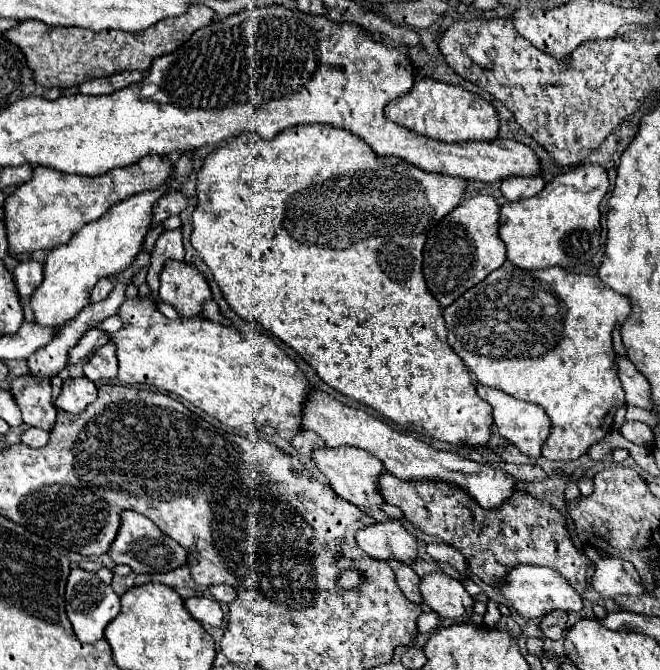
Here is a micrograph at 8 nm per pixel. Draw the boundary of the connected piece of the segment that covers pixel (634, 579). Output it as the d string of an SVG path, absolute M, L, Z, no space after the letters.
M584 546L584 554L594 564L592 586L602 598L634 596L644 592L640 576L628 560L600 556L592 546Z

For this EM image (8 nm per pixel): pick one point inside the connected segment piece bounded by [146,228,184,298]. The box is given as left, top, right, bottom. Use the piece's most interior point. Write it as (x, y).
(169, 246)

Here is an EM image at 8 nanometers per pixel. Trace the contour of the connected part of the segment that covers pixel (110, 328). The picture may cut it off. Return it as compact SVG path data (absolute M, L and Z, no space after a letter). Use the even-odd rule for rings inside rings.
M118 315L108 317L103 321L97 323L94 327L103 330L108 334L113 334L122 326L121 318Z

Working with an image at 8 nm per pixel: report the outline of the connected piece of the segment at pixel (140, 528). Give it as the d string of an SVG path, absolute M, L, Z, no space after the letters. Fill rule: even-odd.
M138 512L122 514L122 524L120 524L116 540L112 542L108 550L108 556L114 560L114 564L128 564L136 574L168 572L186 564L186 558L188 558L186 550L180 544L170 540L166 534L162 534L162 530L152 520L148 520L146 516ZM174 550L180 550L180 554L172 554Z

